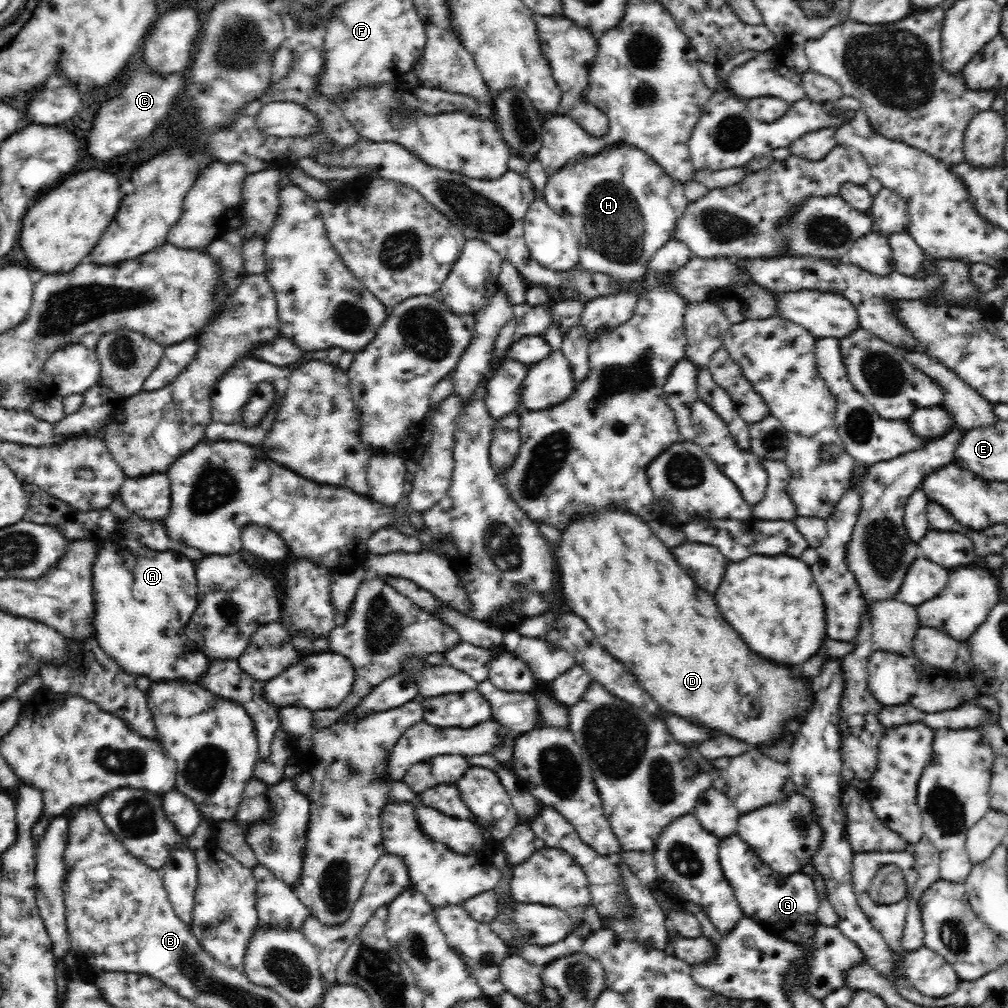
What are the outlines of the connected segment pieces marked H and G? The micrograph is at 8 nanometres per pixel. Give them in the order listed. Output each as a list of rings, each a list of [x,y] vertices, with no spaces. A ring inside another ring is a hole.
[[[626,142],[602,147],[596,154],[585,154],[569,160],[546,179],[543,189],[545,201],[552,210],[568,218],[580,245],[578,266],[586,270],[610,274],[612,279],[630,285],[634,295],[644,294],[631,284],[639,281],[647,271],[652,256],[671,240],[671,234],[689,201],[682,183],[668,174],[660,163],[644,150]]]
[[[737,834],[721,839],[719,863],[724,878],[730,883],[734,897],[746,917],[777,932],[780,939],[792,945],[798,945],[809,952],[818,949],[815,939],[822,926],[816,917],[820,900],[810,875],[802,872],[787,876],[777,874]]]

